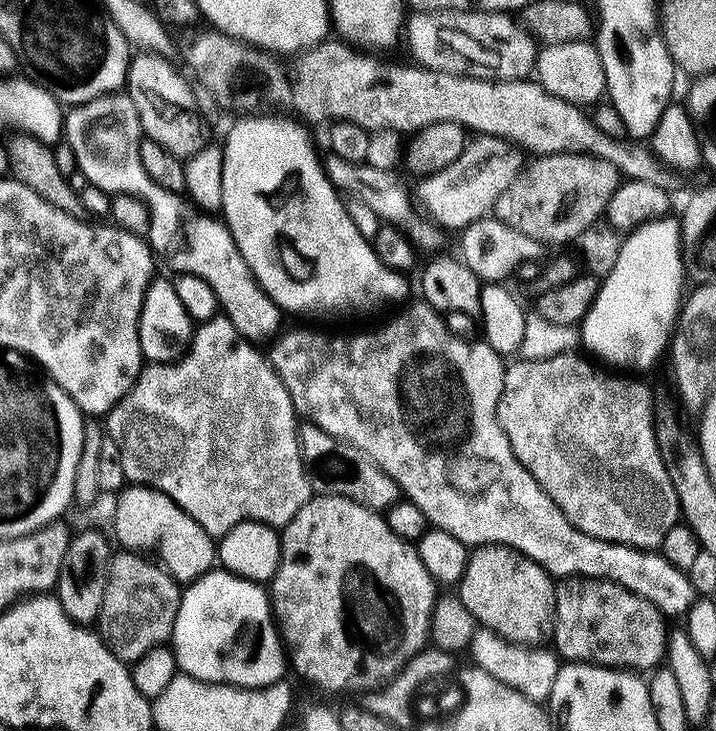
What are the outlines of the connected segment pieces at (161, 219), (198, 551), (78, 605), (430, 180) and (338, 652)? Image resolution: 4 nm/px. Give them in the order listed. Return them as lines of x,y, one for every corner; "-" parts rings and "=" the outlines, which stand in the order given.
125,93
103,95
102,98
91,99
88,103
73,105
65,113
63,139
74,156
77,168
94,187
108,192
107,195
110,196
124,193
143,201
150,210
150,230
146,238
153,253
157,257
164,257
165,262
174,270
173,273
194,274
206,281
214,290
221,311
243,339
260,342
256,340
271,339
279,331
282,310
255,280
227,225
221,219
197,208
183,195
163,190
143,169
142,158
139,157
139,147
144,139
143,130
136,107
=
129,483
120,489
115,500
116,513
112,516
112,528
116,531
115,543
121,549
151,554
159,561
164,571
178,582
191,582
213,571
218,560
217,541
210,534
206,534
206,530
202,530
202,526
198,526
198,522
194,522
194,518
190,518
190,514
186,514
186,510
182,510
182,506
178,506
178,502
174,502
167,494
148,488
144,484
=
84,528
68,542
66,558
62,558
62,570
54,594
75,624
92,626
99,621
102,598
106,598
106,582
110,574
110,562
114,555
114,544
96,528
=
480,134
469,139
454,162
417,183
420,185
414,188
414,196
419,207
427,213
433,224
439,224
445,230
462,230
485,219
518,171
516,156
511,151
513,149
509,142
498,136
=
313,495
312,499
306,502
306,506
302,506
302,510
298,510
298,514
294,514
294,518
290,518
290,522
285,524
280,532
280,561
278,570
270,581
272,614
291,671
293,668
298,675
305,676
310,683
317,684
318,687
325,688
328,692
367,694
381,688
393,676
397,676
402,670
402,666
406,666
406,662
410,662
410,658
414,658
414,654
418,654
429,643
430,618
437,595
438,585
433,580
430,570
426,570
426,566
422,566
422,558
418,558
415,547
409,541
398,538
398,534
394,534
394,530
390,530
390,526
377,509
362,506
350,498

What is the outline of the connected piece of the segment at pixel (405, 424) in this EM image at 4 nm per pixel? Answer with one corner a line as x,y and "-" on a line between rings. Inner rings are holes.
423,302
411,304
404,306
409,306
409,308
401,307
399,309
401,312
393,320
388,320
385,324
370,329
369,332
356,332
353,336
330,336
327,331
322,330
318,336
300,336
300,340
284,340
284,344
292,344
292,348
288,348
288,352
284,352
284,344
280,344
280,348
276,348
276,363
272,367
282,378
286,390
292,396
297,413
303,419
305,416
306,419
313,420
321,428
321,433
324,436
336,436
344,443
353,444
358,450
365,452
387,476
394,478
394,482
398,482
401,493
407,499
413,500
418,506
418,510
422,510
422,514
426,514
431,527
441,528
444,532
454,534
454,538
458,538
469,546
481,544
510,546
514,550
526,554
534,562
538,562
538,566
545,568
549,576
553,578
589,576
599,580
613,580
615,584
620,584
626,590
638,594
638,598
646,598
646,602
653,604
659,612
664,613
665,617
683,617
684,613
688,611
688,607
696,601
698,595
698,589
692,585
691,579
693,577
689,573
670,566
670,562
666,562
666,558
660,555
659,551
631,548
625,544
606,542
602,538
582,534
582,530
575,528
566,518
566,514
562,514
562,510
558,510
558,506
554,506
552,499
542,490
542,486
538,486
538,482
529,474
526,466
522,466
522,462
518,462
514,450
510,450
510,442
498,422
498,414
496,413
498,398
502,394
502,386
504,385
504,369
506,367
502,357
483,339
477,338
477,340
468,341
463,340
460,336
455,336
448,329
447,322
444,321
447,319
430,305
-
316,348
340,348
340,352
324,352
324,360
320,360
320,352
316,352

